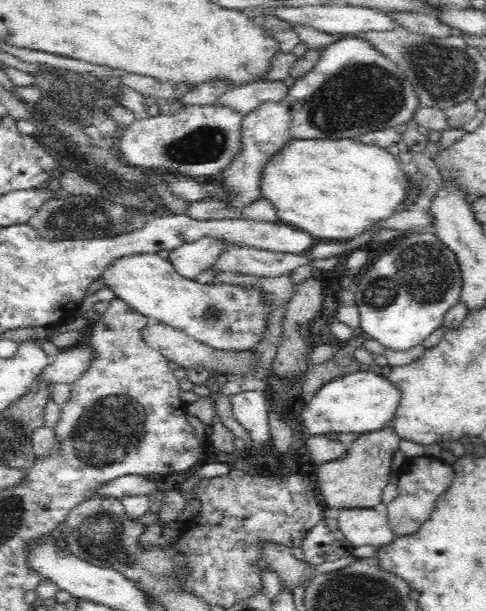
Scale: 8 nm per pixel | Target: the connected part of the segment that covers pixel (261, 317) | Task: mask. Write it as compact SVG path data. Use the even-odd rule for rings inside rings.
M156 254L121 256L112 260L112 263L104 268L100 277L103 279L103 285L113 291L115 299L127 303L127 306L151 322L175 327L203 345L218 350L233 350L234 352L255 351L262 348L262 340L266 332L266 320L268 319L266 313L269 311L270 305L262 299L263 293L256 287L245 289L233 284L201 284L196 280L181 279L176 275L172 264Z

